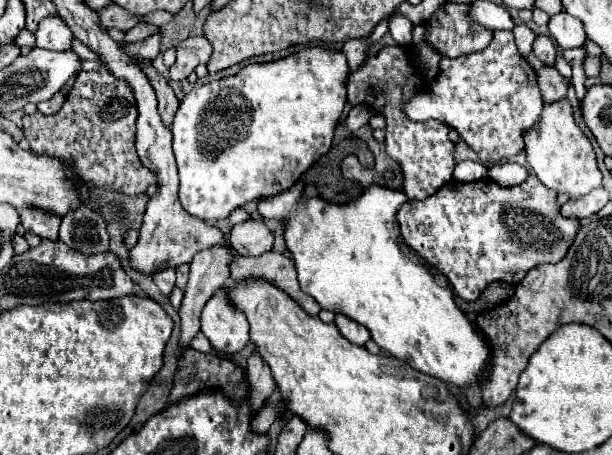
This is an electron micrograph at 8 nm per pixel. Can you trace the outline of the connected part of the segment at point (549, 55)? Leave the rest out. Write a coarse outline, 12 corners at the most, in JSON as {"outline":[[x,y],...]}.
{"outline":[[537,36],[533,54],[553,66],[557,48],[551,38]]}

